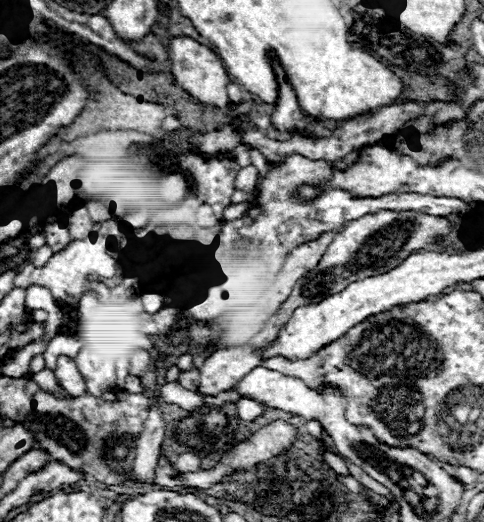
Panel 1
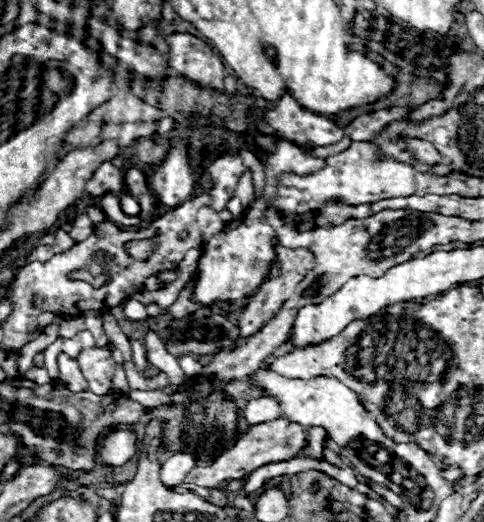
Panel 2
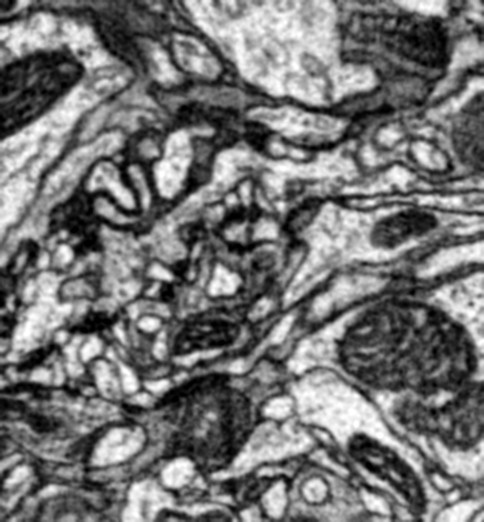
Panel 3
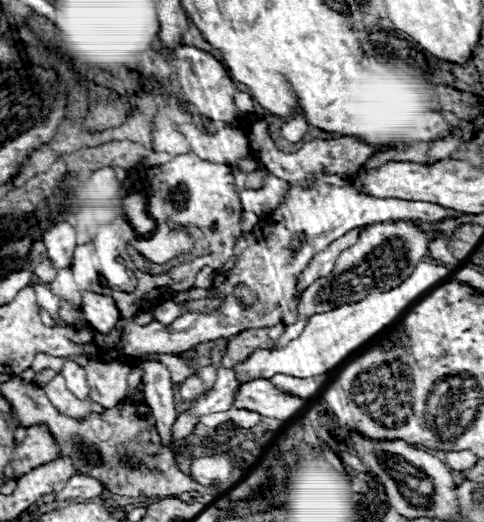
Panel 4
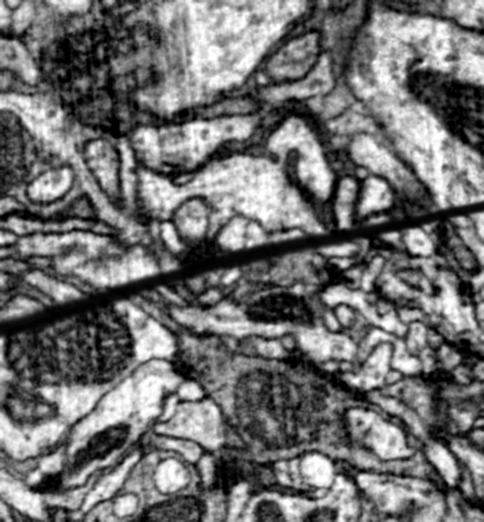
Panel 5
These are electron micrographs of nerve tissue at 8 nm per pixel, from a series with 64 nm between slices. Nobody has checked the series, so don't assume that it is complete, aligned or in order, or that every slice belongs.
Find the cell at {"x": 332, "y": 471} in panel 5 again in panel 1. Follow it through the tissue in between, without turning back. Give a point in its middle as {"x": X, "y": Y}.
{"x": 188, "y": 462}

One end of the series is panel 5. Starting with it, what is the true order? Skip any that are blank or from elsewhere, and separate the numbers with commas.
5, 3, 2, 1, 4

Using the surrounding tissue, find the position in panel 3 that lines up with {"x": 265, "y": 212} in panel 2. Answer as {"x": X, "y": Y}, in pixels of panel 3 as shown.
{"x": 262, "y": 202}

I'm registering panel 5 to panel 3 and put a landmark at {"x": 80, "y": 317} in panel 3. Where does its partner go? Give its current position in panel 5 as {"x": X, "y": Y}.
{"x": 407, "y": 294}

